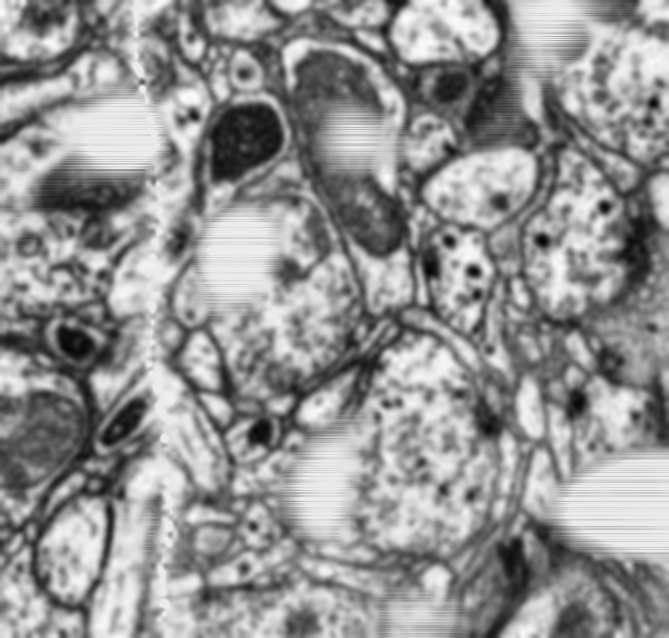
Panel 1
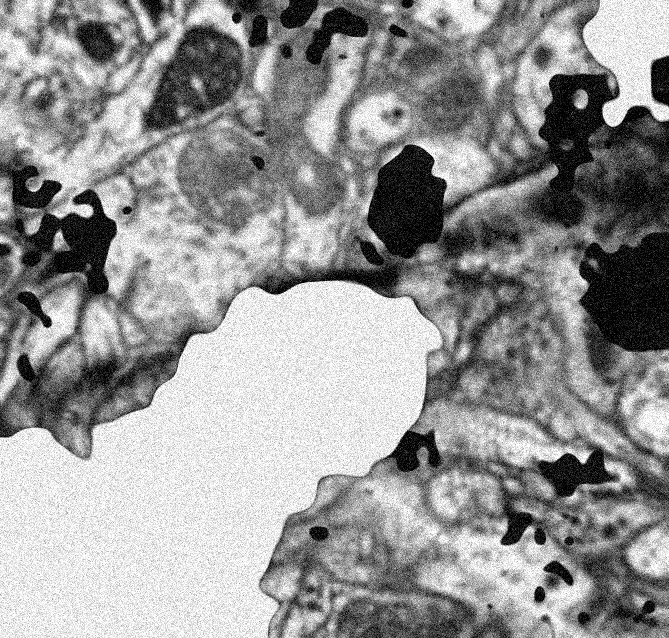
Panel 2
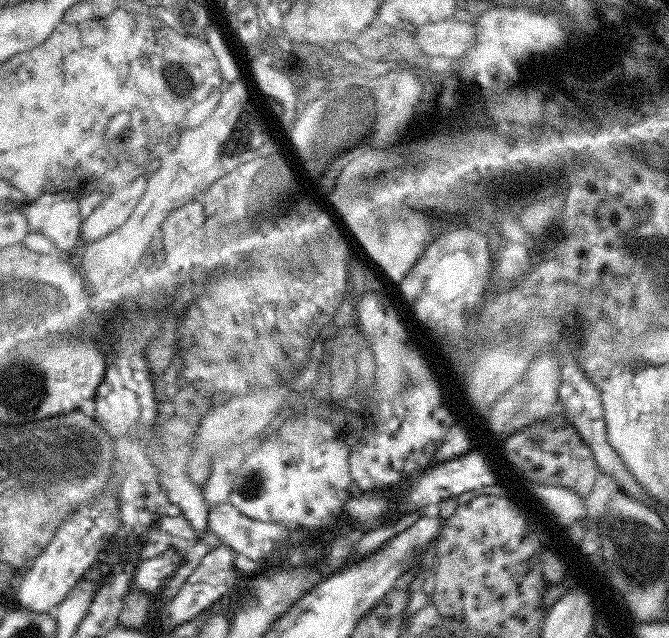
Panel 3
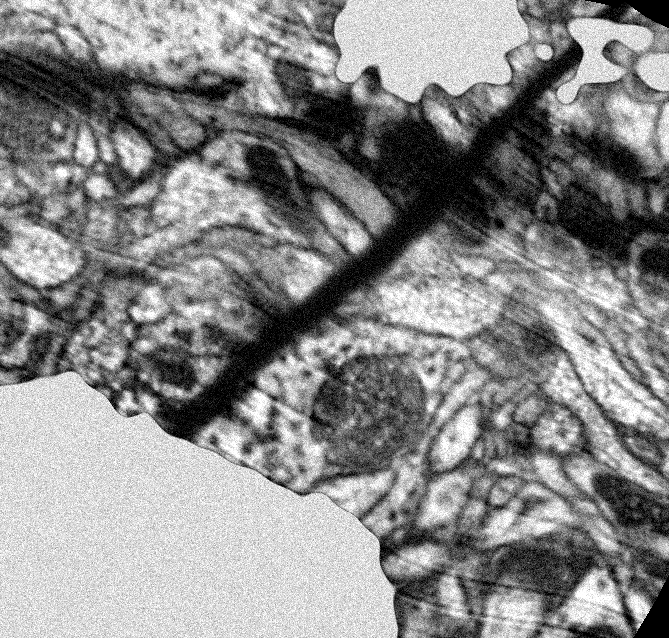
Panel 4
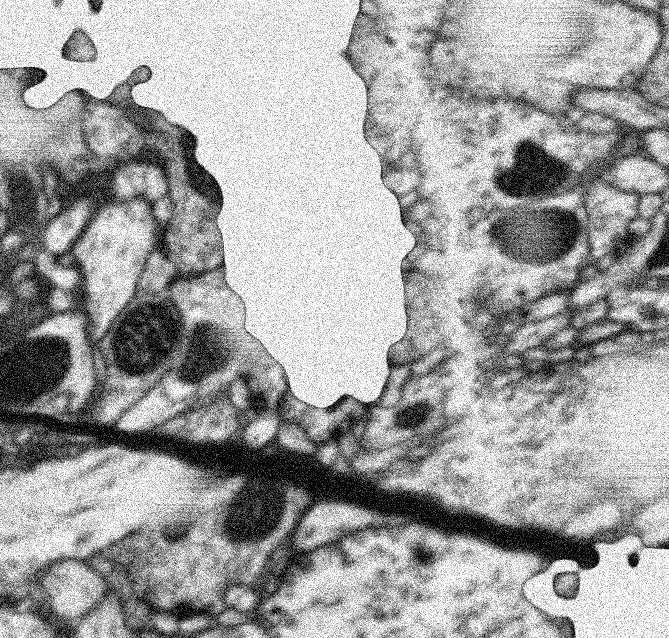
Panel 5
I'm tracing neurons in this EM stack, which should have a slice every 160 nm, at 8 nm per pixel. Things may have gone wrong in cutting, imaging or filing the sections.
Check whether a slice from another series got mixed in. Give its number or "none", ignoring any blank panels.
5

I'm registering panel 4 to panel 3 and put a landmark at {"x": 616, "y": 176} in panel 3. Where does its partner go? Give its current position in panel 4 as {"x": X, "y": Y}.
{"x": 598, "y": 377}

